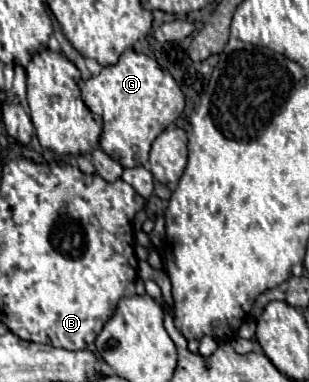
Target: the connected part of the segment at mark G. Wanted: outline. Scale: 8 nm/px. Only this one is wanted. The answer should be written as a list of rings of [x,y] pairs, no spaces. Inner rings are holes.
[[[134,51],[122,53],[116,65],[104,67],[100,75],[90,77],[82,87],[82,101],[102,117],[100,149],[122,167],[144,165],[152,141],[184,111],[184,93],[174,77],[160,69],[154,59]]]

